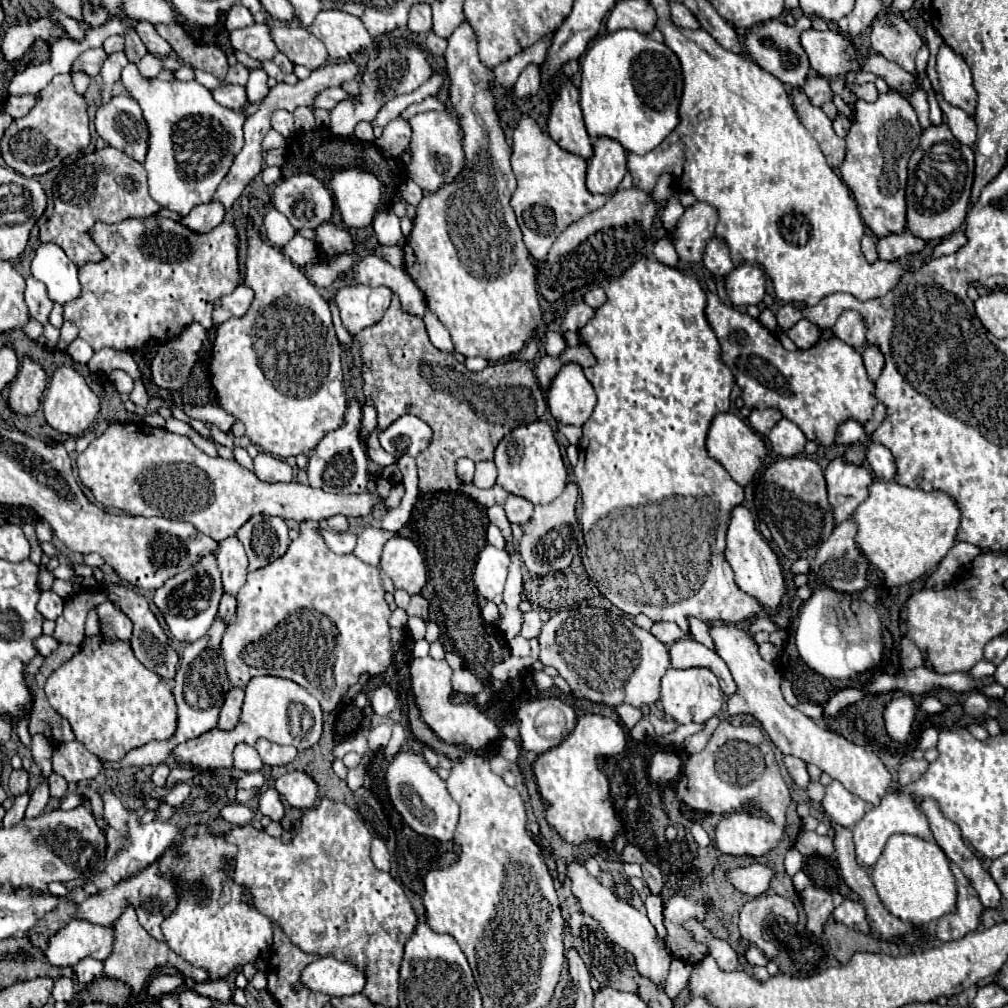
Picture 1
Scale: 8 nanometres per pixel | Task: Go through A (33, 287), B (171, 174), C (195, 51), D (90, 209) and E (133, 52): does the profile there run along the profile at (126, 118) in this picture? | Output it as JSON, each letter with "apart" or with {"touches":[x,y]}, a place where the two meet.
{"A":"apart","B":{"touches":[144,122]},"C":"apart","D":{"touches":[125,153]},"E":"apart"}

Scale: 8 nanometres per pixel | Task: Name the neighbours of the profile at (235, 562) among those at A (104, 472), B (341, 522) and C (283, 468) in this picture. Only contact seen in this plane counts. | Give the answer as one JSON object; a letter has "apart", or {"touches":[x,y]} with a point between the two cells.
{"A":{"touches":[226,538]},"B":"apart","C":"apart"}

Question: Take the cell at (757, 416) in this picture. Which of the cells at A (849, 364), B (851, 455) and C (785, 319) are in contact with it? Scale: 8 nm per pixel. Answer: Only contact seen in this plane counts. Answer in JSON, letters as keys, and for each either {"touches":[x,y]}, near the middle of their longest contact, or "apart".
{"A":{"touches":[768,407]},"B":"apart","C":"apart"}

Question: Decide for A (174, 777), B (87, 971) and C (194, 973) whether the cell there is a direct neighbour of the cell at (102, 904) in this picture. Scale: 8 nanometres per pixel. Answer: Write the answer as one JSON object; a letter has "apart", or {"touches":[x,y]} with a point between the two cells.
{"A":"apart","B":"apart","C":{"touches":[140,923]}}

